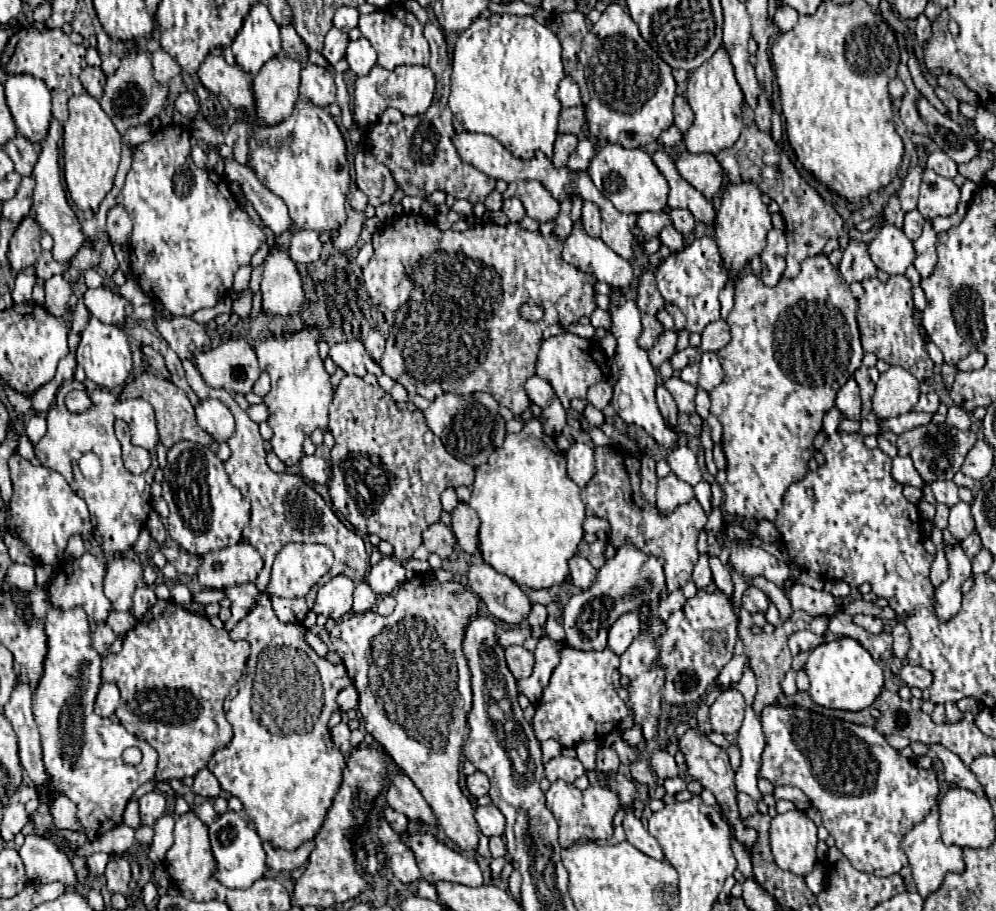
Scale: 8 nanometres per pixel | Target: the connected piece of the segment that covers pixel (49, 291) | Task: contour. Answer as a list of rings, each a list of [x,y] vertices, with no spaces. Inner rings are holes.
[[[52,276],[50,280],[46,280],[44,290],[46,290],[44,308],[48,310],[48,314],[52,314],[56,318],[66,318],[68,298],[72,296],[70,284],[66,284],[66,280],[62,280],[62,276]]]

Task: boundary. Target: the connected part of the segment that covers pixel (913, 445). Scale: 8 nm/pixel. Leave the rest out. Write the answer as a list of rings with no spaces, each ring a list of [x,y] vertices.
[[[926,424],[926,426],[920,426],[920,428],[914,428],[914,430],[908,430],[904,434],[898,436],[900,438],[900,444],[908,446],[908,456],[912,458],[914,466],[918,468],[920,476],[930,484],[930,480],[938,480],[938,478],[944,478],[944,470],[940,470],[936,466],[936,460],[940,456],[946,456],[950,460],[950,470],[952,472],[958,472],[968,450],[974,446],[976,442],[976,434],[972,430],[958,430],[954,426],[948,426],[948,424]]]

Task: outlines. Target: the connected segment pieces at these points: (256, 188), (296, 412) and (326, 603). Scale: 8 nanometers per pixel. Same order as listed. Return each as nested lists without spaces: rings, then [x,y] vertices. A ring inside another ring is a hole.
[[[236,160],[224,161],[224,175],[228,181],[236,180],[240,182],[244,194],[252,202],[254,210],[260,214],[262,222],[272,230],[272,232],[286,232],[292,230],[292,220],[288,214],[288,208],[282,198],[274,196],[258,178],[256,174],[248,168],[238,164]]]
[[[304,328],[294,336],[268,338],[254,348],[260,368],[270,374],[272,390],[264,396],[264,402],[270,408],[268,424],[274,430],[272,446],[276,456],[292,466],[302,458],[302,440],[306,434],[312,434],[316,428],[328,428],[328,406],[334,396],[330,376],[324,370],[324,364],[318,356],[318,330]]]
[[[340,574],[332,578],[318,590],[314,612],[324,614],[338,622],[344,614],[352,610],[352,592],[354,592],[354,582],[348,576]]]

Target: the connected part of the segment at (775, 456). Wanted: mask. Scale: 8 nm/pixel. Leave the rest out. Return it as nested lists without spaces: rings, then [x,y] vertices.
[[[824,254],[806,258],[802,262],[802,270],[800,270],[800,274],[796,278],[780,278],[780,282],[776,286],[772,286],[772,288],[770,286],[764,286],[764,282],[758,276],[754,276],[754,274],[746,274],[746,276],[742,276],[738,280],[738,284],[736,284],[736,302],[734,302],[732,312],[726,318],[728,324],[730,324],[732,340],[730,340],[728,346],[724,346],[718,352],[718,358],[720,358],[722,370],[724,370],[724,380],[722,380],[720,386],[716,386],[710,392],[710,398],[712,398],[710,412],[724,426],[722,446],[724,446],[724,456],[726,456],[726,474],[728,474],[728,478],[722,484],[722,490],[724,490],[724,510],[726,510],[726,514],[740,516],[744,520],[756,520],[756,522],[770,520],[770,522],[774,522],[778,510],[782,508],[782,496],[784,496],[786,488],[792,482],[798,482],[798,480],[802,480],[806,476],[806,472],[808,472],[808,460],[814,454],[812,440],[814,440],[814,436],[822,428],[822,418],[834,406],[836,392],[840,390],[840,386],[846,384],[846,380],[862,364],[864,350],[860,346],[860,332],[858,332],[858,324],[856,324],[856,310],[858,310],[858,306],[856,306],[856,300],[854,300],[854,296],[850,292],[850,286],[840,276],[840,270],[836,266],[832,266]]]

